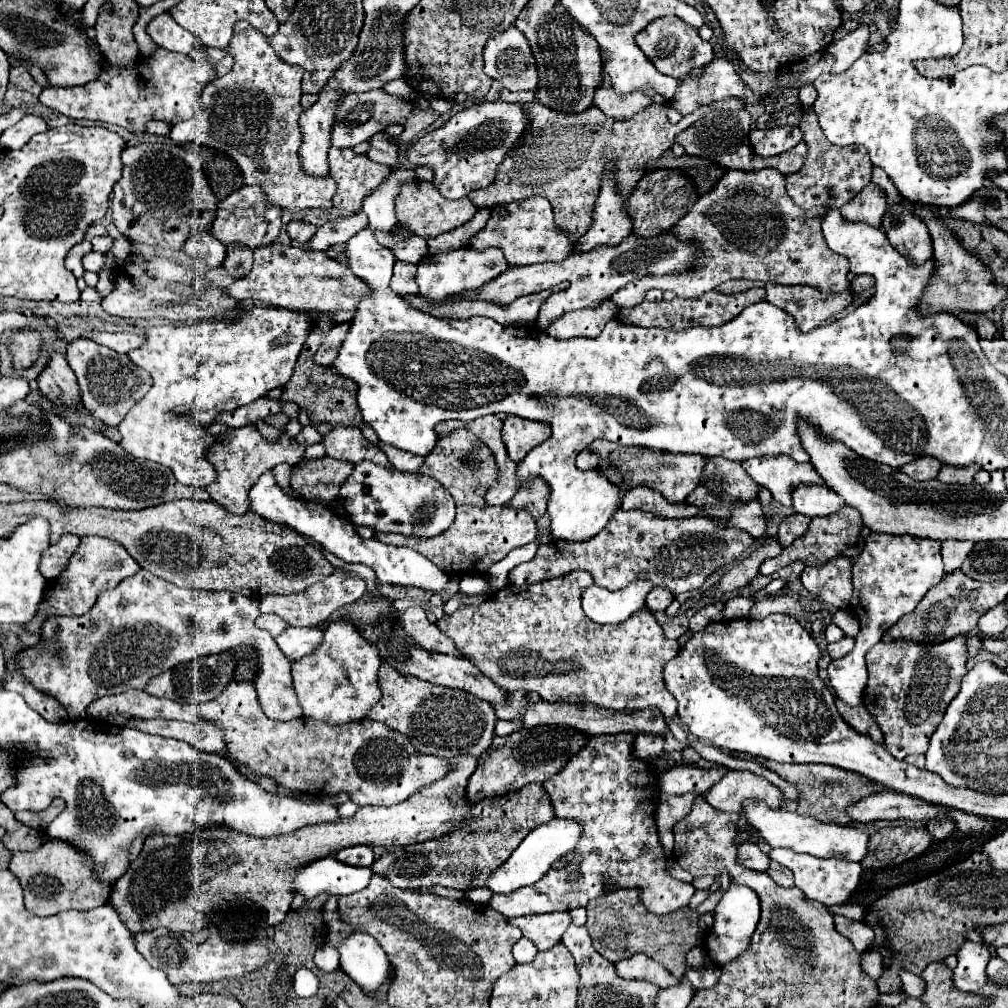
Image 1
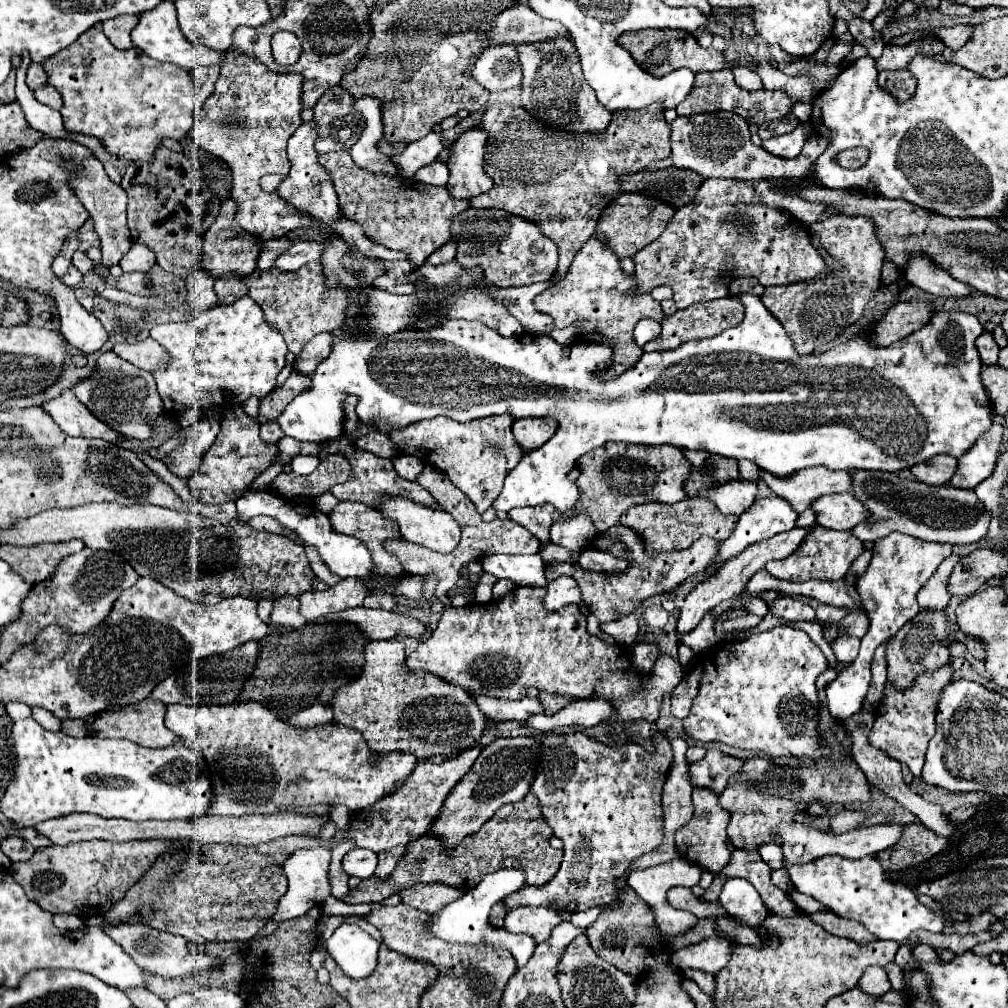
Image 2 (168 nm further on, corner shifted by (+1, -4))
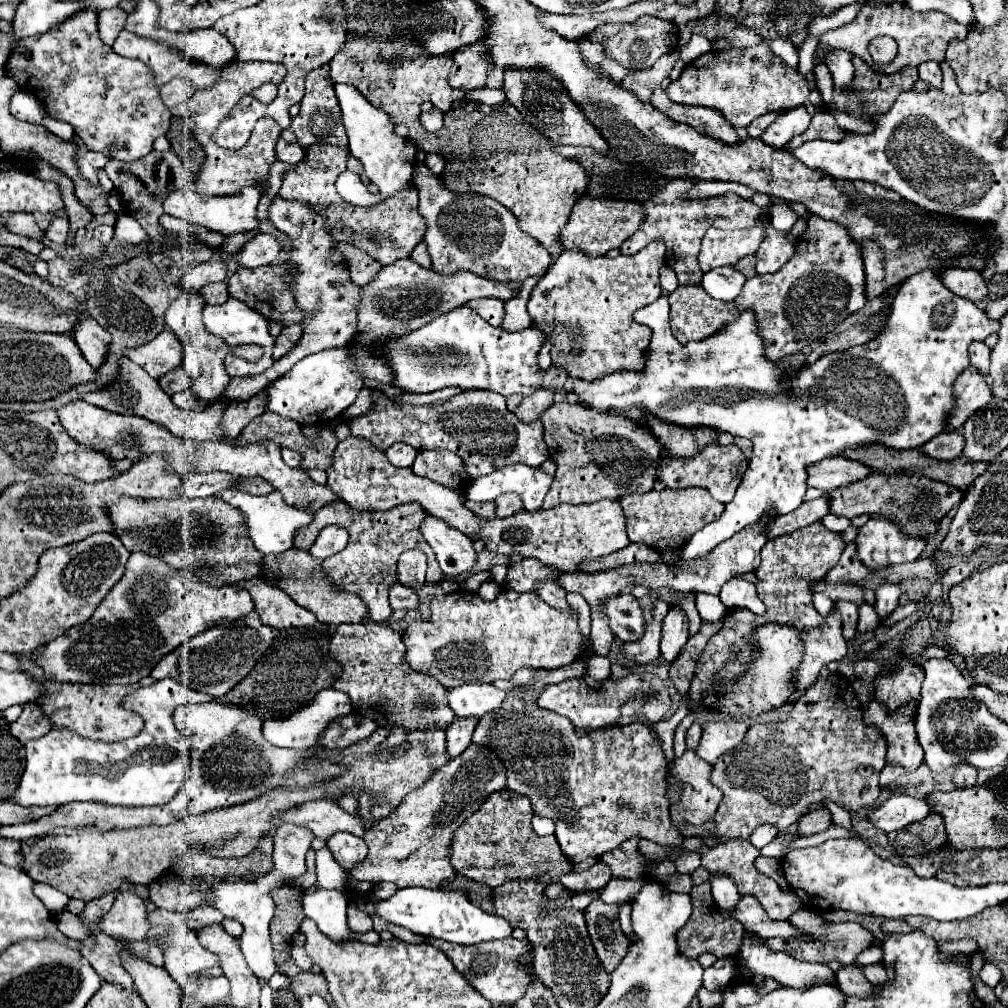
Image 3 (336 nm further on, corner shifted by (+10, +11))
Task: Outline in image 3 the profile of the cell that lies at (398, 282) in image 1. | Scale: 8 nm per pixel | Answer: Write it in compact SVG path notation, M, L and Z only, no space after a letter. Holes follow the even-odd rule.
M339 244L333 250L343 256L345 266L347 266L347 270L351 274L351 280L357 286L367 284L381 270L381 264L379 262L375 262L373 258L369 258L367 252L359 250L359 248L351 246L351 244Z

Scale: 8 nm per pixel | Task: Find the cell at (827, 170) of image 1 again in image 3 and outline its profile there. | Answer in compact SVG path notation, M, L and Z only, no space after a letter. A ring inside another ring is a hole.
M697 182L687 192L687 198L715 198L715 196L725 196L729 192L739 194L743 198L753 196L753 190L749 186L743 186L737 182Z

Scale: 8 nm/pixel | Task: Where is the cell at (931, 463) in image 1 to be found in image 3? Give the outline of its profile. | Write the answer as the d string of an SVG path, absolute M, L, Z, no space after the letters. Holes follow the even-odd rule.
M961 430L941 432L939 436L935 436L933 440L929 440L923 446L923 452L927 452L929 456L933 456L937 460L959 458L963 454L963 434L961 434Z

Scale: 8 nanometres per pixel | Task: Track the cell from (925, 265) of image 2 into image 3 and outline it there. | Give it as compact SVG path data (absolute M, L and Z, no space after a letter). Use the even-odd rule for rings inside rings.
M947 268L941 274L943 284L957 296L963 296L971 302L983 302L989 296L987 282L977 270L961 270L961 268Z

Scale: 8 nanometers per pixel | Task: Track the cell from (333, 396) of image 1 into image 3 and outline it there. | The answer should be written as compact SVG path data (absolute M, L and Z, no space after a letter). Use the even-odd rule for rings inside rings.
M261 392L259 398L253 396L245 404L231 404L223 412L223 432L231 436L233 440L241 434L241 430L253 420L255 416L261 416L265 412L265 394Z

